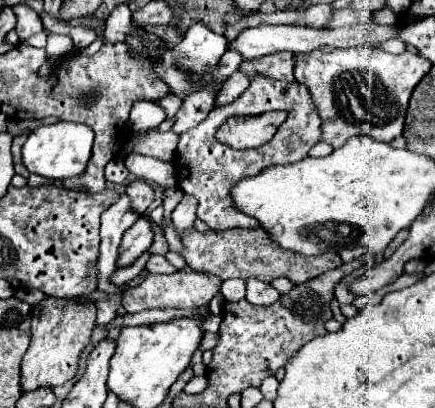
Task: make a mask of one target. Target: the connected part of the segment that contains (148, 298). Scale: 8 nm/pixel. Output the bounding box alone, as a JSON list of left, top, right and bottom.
[121,270,223,314]

